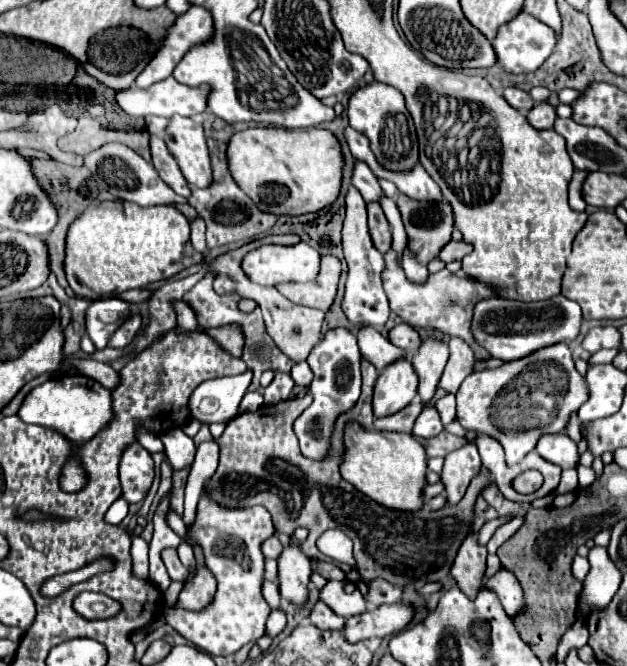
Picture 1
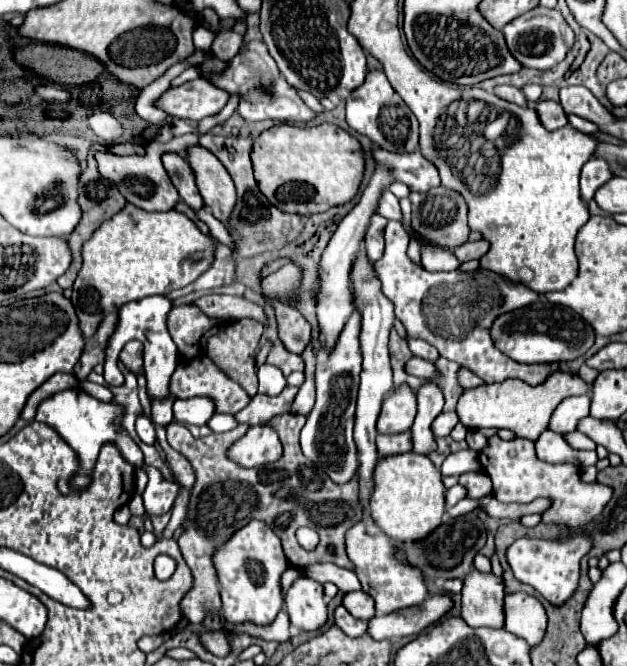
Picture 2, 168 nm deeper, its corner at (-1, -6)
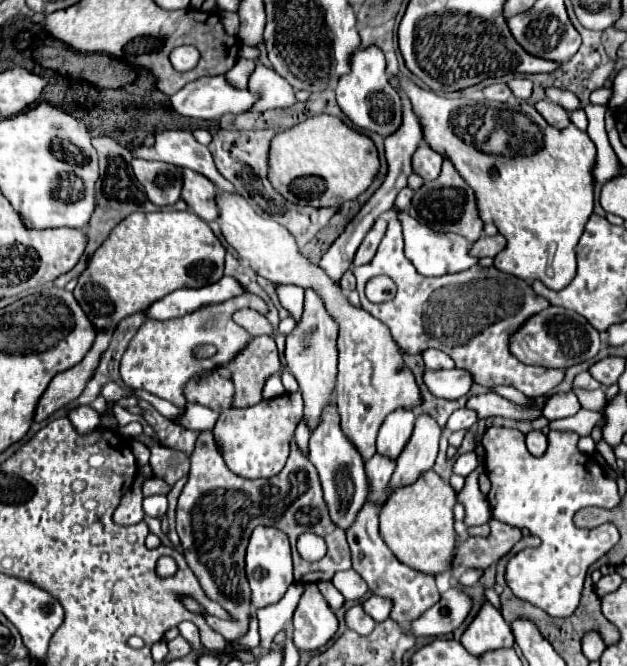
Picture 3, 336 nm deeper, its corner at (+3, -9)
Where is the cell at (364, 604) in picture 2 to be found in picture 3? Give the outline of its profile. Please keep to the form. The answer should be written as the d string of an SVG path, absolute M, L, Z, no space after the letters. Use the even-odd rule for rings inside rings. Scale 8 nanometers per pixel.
M371 595L369 599L365 599L365 601L361 603L361 607L363 607L363 611L365 611L369 617L373 617L373 619L379 623L379 621L385 621L385 619L389 617L389 607L391 607L391 603L389 603L389 599L381 599L381 597Z

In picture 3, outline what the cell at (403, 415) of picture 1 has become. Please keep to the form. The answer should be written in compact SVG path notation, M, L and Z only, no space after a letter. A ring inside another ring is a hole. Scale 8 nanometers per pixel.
M375 453L375 455L365 463L365 471L367 471L369 479L371 479L373 495L375 495L375 499L377 499L377 497L383 495L389 479L391 479L391 475L393 475L393 471L395 471L395 459L391 459L391 457L385 459L385 455Z

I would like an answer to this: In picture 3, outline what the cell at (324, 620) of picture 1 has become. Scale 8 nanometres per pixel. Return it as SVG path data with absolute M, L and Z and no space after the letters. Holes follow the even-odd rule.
M359 603L353 605L351 609L347 609L345 623L347 623L349 629L353 629L359 635L369 635L373 631L373 627L375 627L375 621L361 611L361 605Z

